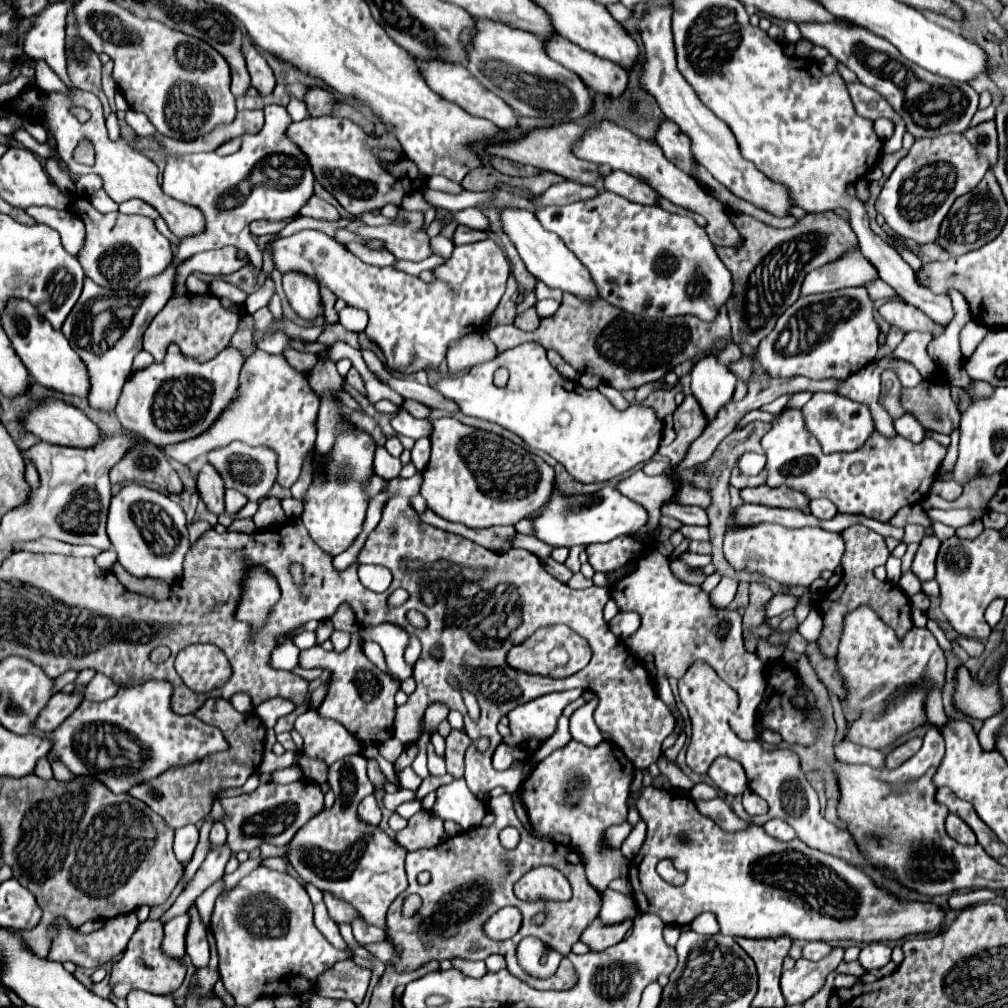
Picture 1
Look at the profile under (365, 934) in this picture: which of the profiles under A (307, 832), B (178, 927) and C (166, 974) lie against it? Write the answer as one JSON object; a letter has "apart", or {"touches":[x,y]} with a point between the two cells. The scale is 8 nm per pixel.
{"A":{"touches":[372,924]},"B":"apart","C":"apart"}

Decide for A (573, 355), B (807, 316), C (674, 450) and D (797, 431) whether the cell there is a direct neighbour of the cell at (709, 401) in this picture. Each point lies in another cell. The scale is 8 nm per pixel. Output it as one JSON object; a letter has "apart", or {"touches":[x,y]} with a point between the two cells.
{"A":{"touches":[719,361]},"B":{"touches":[732,372]},"C":{"touches":[700,407]},"D":"apart"}

